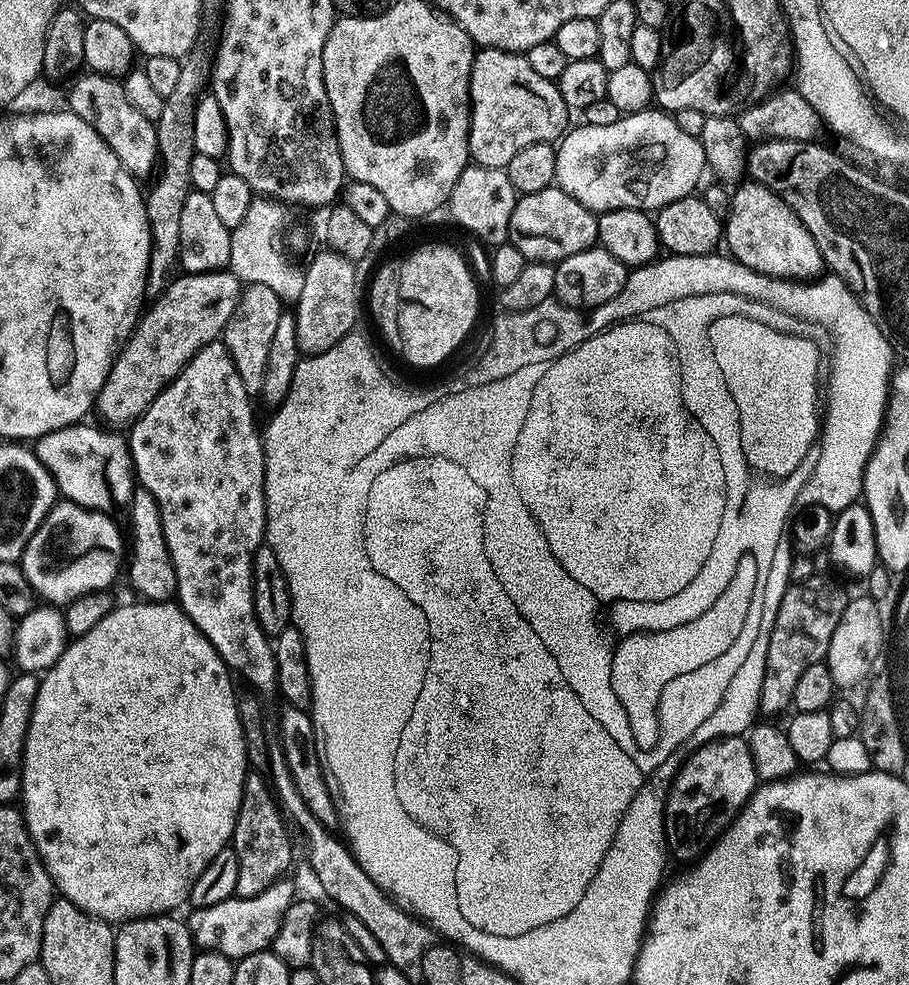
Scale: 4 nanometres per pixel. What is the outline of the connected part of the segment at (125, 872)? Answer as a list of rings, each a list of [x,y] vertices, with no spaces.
[[[141,602],[142,604],[124,604],[121,608],[116,608],[113,612],[101,615],[96,623],[79,633],[65,647],[64,653],[54,662],[54,666],[43,673],[40,680],[40,689],[36,695],[36,705],[32,711],[32,721],[28,727],[28,737],[24,743],[24,759],[22,761],[22,815],[28,826],[28,835],[32,837],[32,842],[36,846],[36,851],[40,853],[40,858],[44,862],[44,867],[48,870],[48,875],[52,877],[55,891],[63,899],[69,900],[74,906],[81,908],[83,912],[96,917],[97,920],[107,920],[109,922],[127,922],[129,920],[143,920],[145,916],[158,916],[161,914],[172,914],[177,910],[180,903],[187,901],[192,895],[194,882],[206,870],[206,866],[216,857],[222,849],[229,847],[234,826],[238,818],[238,810],[242,802],[244,793],[244,780],[250,775],[250,767],[247,760],[247,743],[244,740],[243,728],[239,722],[239,706],[237,704],[238,692],[232,689],[233,673],[229,665],[220,657],[220,652],[213,644],[201,634],[198,626],[185,613],[183,608],[172,602]]]

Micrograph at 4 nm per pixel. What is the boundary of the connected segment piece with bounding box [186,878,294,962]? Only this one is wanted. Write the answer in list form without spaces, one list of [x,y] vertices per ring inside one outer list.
[[[281,878],[258,896],[223,900],[214,906],[189,911],[186,923],[192,934],[192,943],[197,949],[206,952],[221,952],[235,962],[250,954],[258,954],[271,949],[280,920],[293,903],[292,884],[288,878]]]

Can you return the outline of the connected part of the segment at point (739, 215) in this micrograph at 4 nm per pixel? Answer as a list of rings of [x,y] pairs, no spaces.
[[[744,182],[735,189],[736,193],[732,196],[732,213],[722,228],[722,236],[728,240],[727,251],[733,260],[744,264],[753,272],[761,272],[763,275],[771,276],[777,280],[785,282],[808,282],[813,278],[819,277],[825,271],[826,261],[818,250],[810,230],[802,226],[800,219],[786,206],[786,202],[781,198],[779,192],[774,192],[759,182]]]

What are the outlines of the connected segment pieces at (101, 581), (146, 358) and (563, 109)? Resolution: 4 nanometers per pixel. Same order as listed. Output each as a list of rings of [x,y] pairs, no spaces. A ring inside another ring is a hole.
[[[61,499],[53,504],[48,517],[38,526],[35,534],[28,539],[26,551],[23,553],[22,567],[37,597],[45,596],[52,606],[68,606],[73,602],[87,597],[87,592],[96,592],[99,588],[108,588],[116,580],[120,572],[120,563],[125,563],[124,540],[120,537],[120,528],[112,521],[107,512],[95,512],[92,508],[83,508],[70,501]]]
[[[231,270],[180,274],[170,284],[153,304],[151,301],[147,305],[131,336],[113,359],[106,382],[100,387],[94,408],[108,423],[105,425],[135,424],[154,398],[158,398],[162,389],[195,358],[197,352],[223,333],[240,292],[239,281]]]
[[[497,48],[477,51],[472,66],[470,111],[469,155],[481,168],[507,169],[518,150],[534,142],[559,141],[569,127],[570,109],[559,87],[536,73],[523,55]]]

